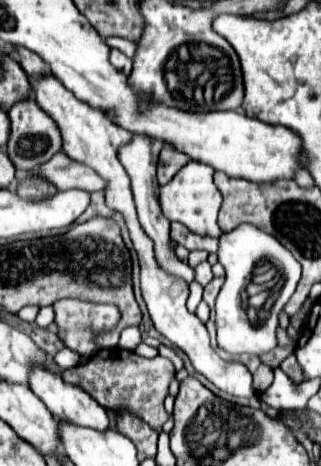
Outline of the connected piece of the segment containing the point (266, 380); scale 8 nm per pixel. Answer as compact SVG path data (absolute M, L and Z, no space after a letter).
M221 354L221 358L223 360L231 360L231 362L245 364L249 368L249 372L253 374L253 388L259 394L263 394L273 384L273 370L267 364L263 364L261 360L249 358L249 356L243 356L243 358L241 356L229 356L229 354Z

